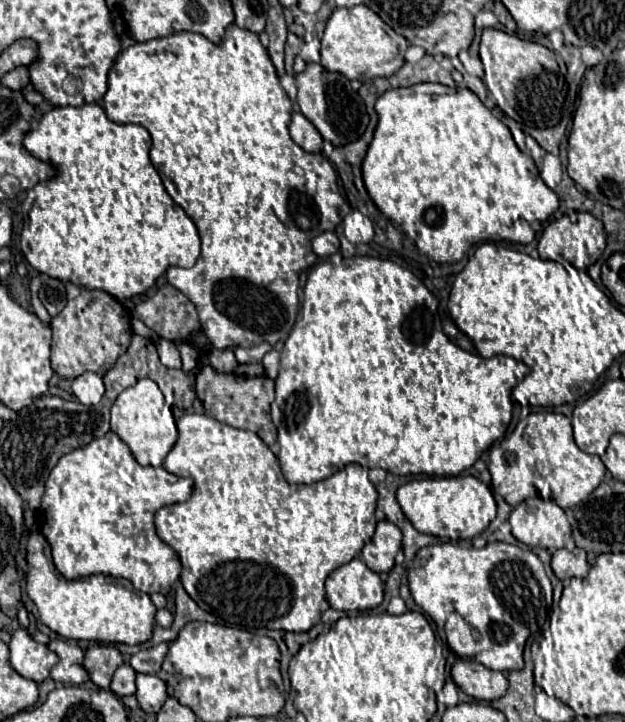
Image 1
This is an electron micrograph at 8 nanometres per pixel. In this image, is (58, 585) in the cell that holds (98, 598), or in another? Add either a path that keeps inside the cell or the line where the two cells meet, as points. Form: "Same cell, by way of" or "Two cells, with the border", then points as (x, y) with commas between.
Same cell, by way of (97, 599)

